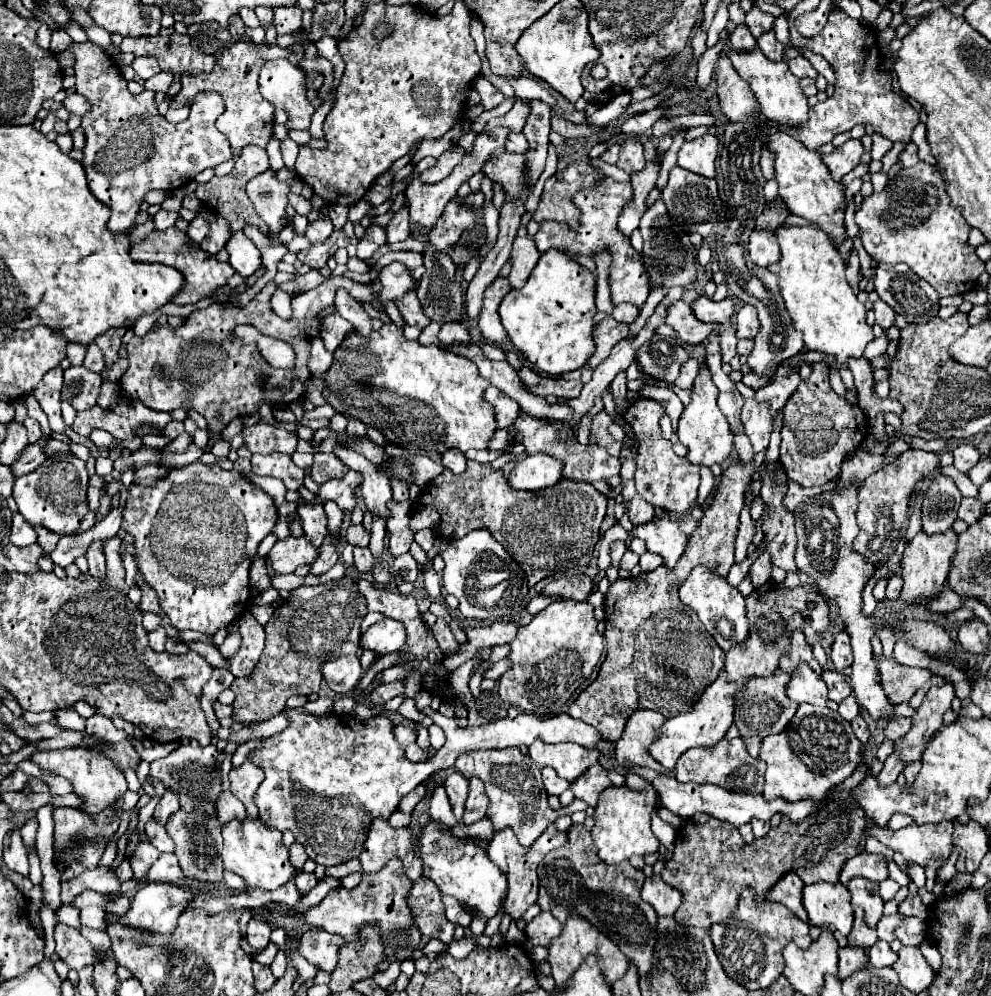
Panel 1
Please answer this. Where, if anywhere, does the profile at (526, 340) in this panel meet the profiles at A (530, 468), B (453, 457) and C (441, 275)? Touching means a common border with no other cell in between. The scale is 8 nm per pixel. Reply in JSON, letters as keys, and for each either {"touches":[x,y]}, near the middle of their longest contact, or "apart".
{"A":"apart","B":"apart","C":"apart"}

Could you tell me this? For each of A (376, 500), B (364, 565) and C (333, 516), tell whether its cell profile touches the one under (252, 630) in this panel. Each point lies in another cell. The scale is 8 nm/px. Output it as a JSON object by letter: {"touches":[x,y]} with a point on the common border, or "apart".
{"A":"apart","B":"apart","C":"apart"}

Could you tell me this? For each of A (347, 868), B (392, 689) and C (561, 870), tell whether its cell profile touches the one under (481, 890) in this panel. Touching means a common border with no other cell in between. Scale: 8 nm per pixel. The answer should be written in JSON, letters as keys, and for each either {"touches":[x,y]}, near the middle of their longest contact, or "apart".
{"A":"apart","B":"apart","C":"apart"}

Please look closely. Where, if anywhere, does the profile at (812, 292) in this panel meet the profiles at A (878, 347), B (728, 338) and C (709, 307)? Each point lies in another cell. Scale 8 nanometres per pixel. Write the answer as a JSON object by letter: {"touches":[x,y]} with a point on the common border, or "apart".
{"A":{"touches":[865,347]},"B":"apart","C":"apart"}

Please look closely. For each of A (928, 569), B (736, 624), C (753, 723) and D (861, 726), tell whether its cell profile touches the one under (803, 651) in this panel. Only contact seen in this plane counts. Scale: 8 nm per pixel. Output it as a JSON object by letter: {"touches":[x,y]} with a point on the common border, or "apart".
{"A":"apart","B":"apart","C":{"touches":[784,671]},"D":"apart"}

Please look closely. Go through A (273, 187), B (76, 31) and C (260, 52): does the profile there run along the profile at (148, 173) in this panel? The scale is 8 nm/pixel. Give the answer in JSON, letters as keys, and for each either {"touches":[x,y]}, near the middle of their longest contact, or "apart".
{"A":"apart","B":{"touches":[80,42]},"C":{"touches":[218,116]}}

